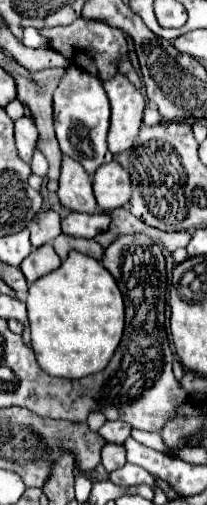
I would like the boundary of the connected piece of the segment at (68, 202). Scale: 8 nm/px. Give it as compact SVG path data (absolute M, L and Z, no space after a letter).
M63 156L57 196L59 196L61 204L73 212L85 212L85 214L97 212L91 178L85 172L85 168L69 156Z

